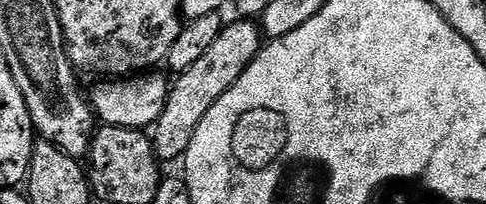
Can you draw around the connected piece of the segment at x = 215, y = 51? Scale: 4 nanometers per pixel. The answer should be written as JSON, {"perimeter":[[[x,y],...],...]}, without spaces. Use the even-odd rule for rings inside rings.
{"perimeter":[[[235,19],[235,22],[224,24],[221,35],[205,51],[203,58],[198,63],[193,63],[189,71],[178,74],[170,82],[167,91],[167,102],[160,117],[153,124],[153,140],[155,143],[155,154],[159,156],[160,162],[178,162],[187,154],[189,143],[193,143],[193,135],[196,127],[205,119],[209,107],[241,79],[241,75],[253,63],[253,59],[259,54],[265,44],[265,38],[260,26],[251,19]]]}

